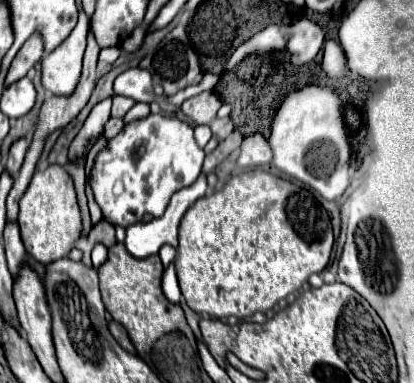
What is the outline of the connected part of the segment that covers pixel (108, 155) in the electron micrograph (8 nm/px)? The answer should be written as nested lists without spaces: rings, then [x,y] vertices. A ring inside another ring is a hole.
[[[151,114],[145,120],[127,124],[121,134],[117,134],[107,142],[107,150],[103,150],[97,156],[93,168],[91,186],[95,192],[95,200],[103,210],[103,218],[115,226],[129,226],[145,216],[161,216],[167,210],[171,196],[181,188],[191,186],[199,178],[203,170],[203,160],[205,160],[205,152],[197,146],[193,138],[193,128],[185,120]]]

